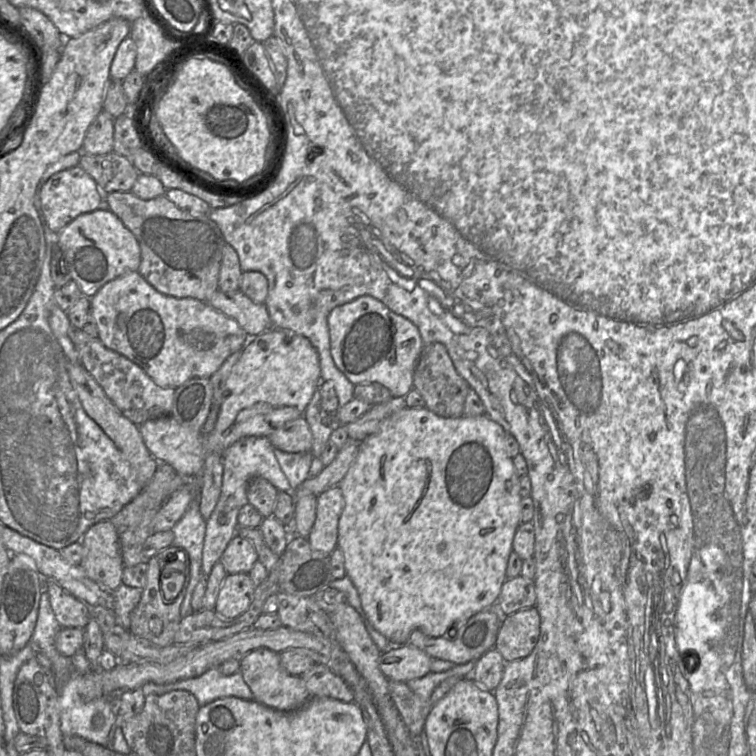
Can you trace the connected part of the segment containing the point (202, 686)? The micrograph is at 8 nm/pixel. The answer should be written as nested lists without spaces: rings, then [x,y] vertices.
[[[218,667],[211,668],[199,677],[179,680],[169,684],[147,683],[141,688],[144,696],[162,695],[174,690],[185,690],[191,693],[200,707],[226,697],[237,697],[253,700],[253,693],[245,683],[240,671],[226,676]]]

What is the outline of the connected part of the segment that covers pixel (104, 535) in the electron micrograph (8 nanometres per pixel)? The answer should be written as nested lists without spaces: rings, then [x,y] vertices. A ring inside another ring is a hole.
[[[109,521],[92,525],[79,541],[83,547],[79,565],[86,575],[108,591],[122,583],[123,568],[119,535]]]

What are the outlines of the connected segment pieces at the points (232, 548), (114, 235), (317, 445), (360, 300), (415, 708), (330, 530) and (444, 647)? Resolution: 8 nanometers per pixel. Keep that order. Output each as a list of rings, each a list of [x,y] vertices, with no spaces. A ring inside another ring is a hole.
[[[238,534],[229,541],[220,559],[227,574],[249,573],[257,561],[258,555],[251,541]]]
[[[97,209],[79,215],[57,234],[57,242],[65,255],[72,281],[89,299],[109,281],[126,272],[137,272],[141,263],[138,241],[111,210]]]
[[[319,388],[313,394],[303,417],[306,419],[313,435],[312,455],[320,458],[338,422],[335,420],[334,415],[324,410]]]
[[[369,295],[358,297],[349,303],[335,307],[330,312],[327,322],[330,335],[331,356],[337,368],[347,377],[347,379],[351,383],[353,383],[354,385],[358,385],[361,383],[362,384],[379,383],[386,387],[391,392],[393,397],[405,397],[411,391],[411,389],[413,389],[414,371],[420,358],[422,349],[424,347],[424,343],[421,338],[419,329],[414,323],[412,323],[407,318],[394,313],[384,303]]]
[[[451,677],[442,681],[428,700],[421,700],[405,682],[389,680],[390,695],[413,737],[420,736],[430,710],[462,678],[465,677]]]
[[[338,486],[317,496],[316,519],[308,536],[311,547],[331,555],[338,547],[338,523],[345,500]]]
[[[490,606],[470,617],[467,621],[456,625],[441,637],[430,637],[415,630],[411,633],[408,644],[411,644],[424,652],[432,659],[451,661],[455,665],[466,664],[470,661],[477,661],[487,651],[494,648],[499,627],[503,620],[496,606]]]

